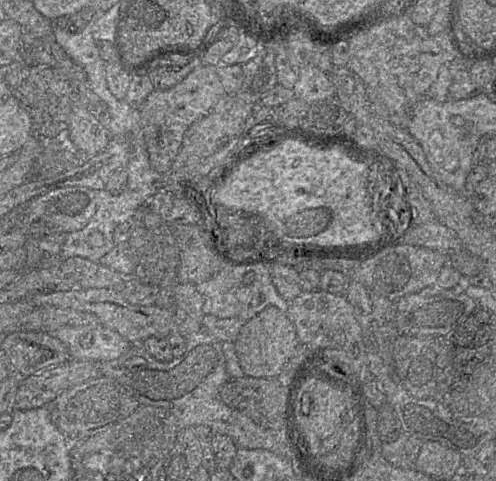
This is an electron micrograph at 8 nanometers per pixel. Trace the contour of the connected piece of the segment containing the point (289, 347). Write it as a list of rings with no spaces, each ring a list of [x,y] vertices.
[[[270,306],[246,321],[234,344],[245,375],[256,378],[277,378],[295,355],[299,339],[293,322],[287,313]]]

